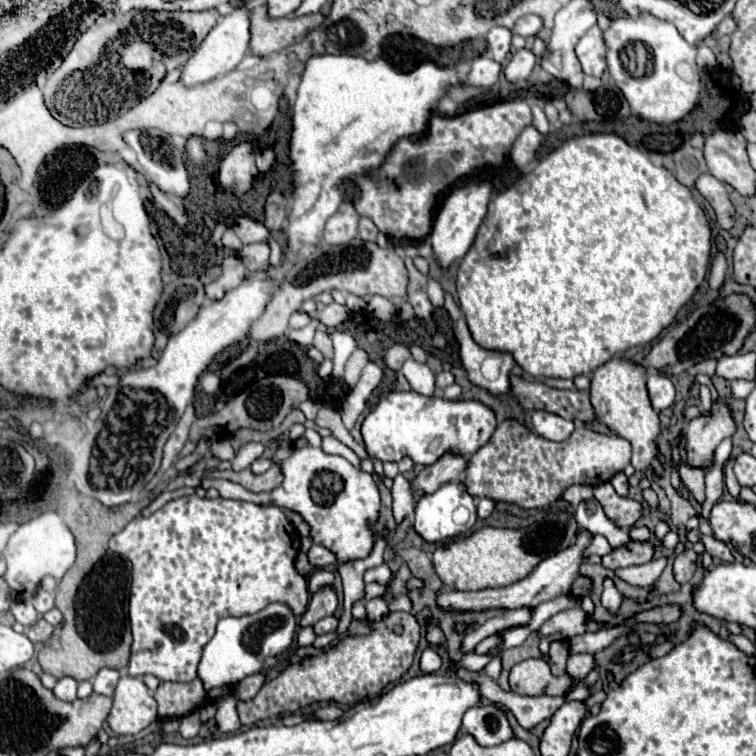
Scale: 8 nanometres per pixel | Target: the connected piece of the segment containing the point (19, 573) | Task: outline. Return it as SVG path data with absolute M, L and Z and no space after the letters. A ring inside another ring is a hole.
M54 511L42 513L18 527L18 531L10 537L10 541L6 545L4 559L6 559L4 579L10 587L10 593L16 599L24 599L24 597L36 593L36 589L40 587L44 577L52 575L56 581L60 581L64 577L64 573L74 565L74 561L76 561L74 535L58 513L54 513Z

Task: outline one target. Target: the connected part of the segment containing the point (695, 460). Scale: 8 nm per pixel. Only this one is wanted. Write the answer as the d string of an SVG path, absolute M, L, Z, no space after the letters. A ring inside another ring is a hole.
M718 397L716 401L712 401L710 415L698 415L692 421L688 421L686 461L694 467L710 465L716 445L726 437L734 437L734 433L736 433L736 421L732 417L732 409L726 403L726 399Z

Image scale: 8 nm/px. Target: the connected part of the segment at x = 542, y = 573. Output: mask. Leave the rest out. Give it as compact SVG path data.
M584 531L576 537L574 545L570 545L568 549L552 555L552 557L546 557L526 579L522 581L516 581L514 585L508 585L508 587L500 587L500 589L482 589L482 591L456 591L456 589L448 589L448 587L442 587L436 595L436 603L440 609L444 611L458 611L458 613L468 613L468 611L486 611L486 609L502 609L502 611L514 611L514 609L520 609L524 605L528 607L538 607L540 603L548 601L548 599L554 599L562 593L568 593L574 579L578 577L578 565L582 561L582 551L590 545L592 541L592 533Z

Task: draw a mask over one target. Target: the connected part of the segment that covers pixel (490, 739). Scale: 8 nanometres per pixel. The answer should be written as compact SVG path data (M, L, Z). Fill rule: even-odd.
M496 705L472 707L464 713L462 725L480 745L498 745L512 737L506 713Z

